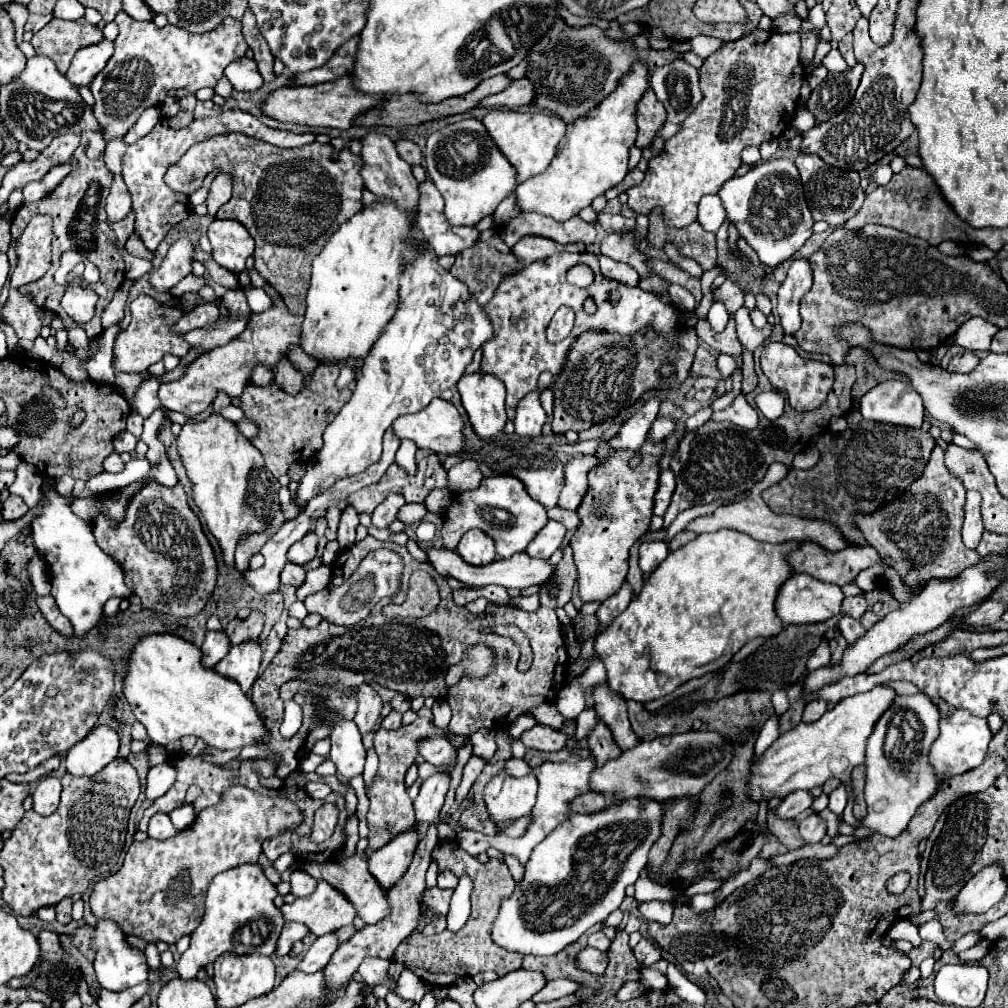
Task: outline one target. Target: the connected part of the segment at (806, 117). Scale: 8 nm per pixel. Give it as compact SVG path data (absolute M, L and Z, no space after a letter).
M799 109L795 113L795 117L793 117L793 123L791 123L791 127L795 127L799 135L809 131L813 125L815 125L815 119L813 119L813 115L807 109Z

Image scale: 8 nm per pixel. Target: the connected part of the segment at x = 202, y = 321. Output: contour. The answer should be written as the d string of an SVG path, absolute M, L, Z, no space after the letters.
M205 303L205 305L199 305L195 309L191 309L185 319L181 319L181 323L177 323L177 331L191 331L191 329L197 329L197 327L205 327L207 323L213 323L215 319L219 317L219 309L217 305L213 303Z

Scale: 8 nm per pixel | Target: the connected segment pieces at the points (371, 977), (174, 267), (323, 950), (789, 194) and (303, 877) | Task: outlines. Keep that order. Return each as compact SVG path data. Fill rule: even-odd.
M365 959L357 973L365 979L365 983L369 987L375 987L375 985L387 985L389 989L397 989L397 981L389 975L389 967L391 967L391 961L385 961L385 959Z
M179 239L171 245L163 265L159 267L159 271L155 271L151 275L151 285L157 291L169 291L173 285L177 285L183 277L187 277L193 267L191 263L195 261L195 245L191 243L191 239Z
M335 931L317 937L315 943L311 945L311 949L305 953L303 961L297 965L297 969L305 971L305 973L315 973L315 971L323 969L329 963L331 955L335 953L337 945L339 945L339 941L337 941L337 933Z
M789 159L763 161L749 173L727 179L719 189L719 197L727 211L727 219L739 227L739 233L745 239L753 241L753 249L761 263L769 263L771 267L787 261L813 233L813 217L801 191L799 171Z
M295 871L291 875L291 893L297 897L307 897L317 887L317 879L307 875L307 871Z

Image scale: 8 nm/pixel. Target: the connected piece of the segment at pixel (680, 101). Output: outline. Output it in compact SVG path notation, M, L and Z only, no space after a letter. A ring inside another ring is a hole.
M675 59L673 63L657 67L653 71L651 87L657 99L667 109L667 121L663 129L657 133L657 137L669 139L671 135L677 133L683 119L701 101L697 69L685 63L683 59Z

